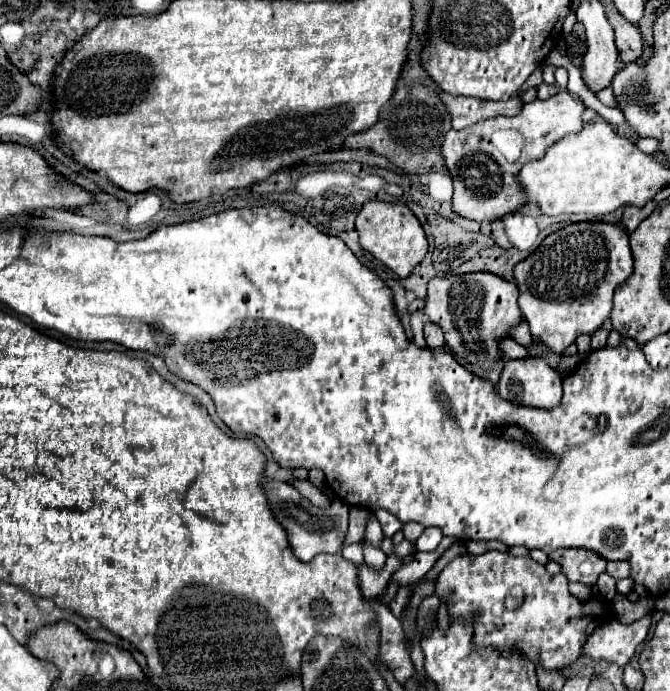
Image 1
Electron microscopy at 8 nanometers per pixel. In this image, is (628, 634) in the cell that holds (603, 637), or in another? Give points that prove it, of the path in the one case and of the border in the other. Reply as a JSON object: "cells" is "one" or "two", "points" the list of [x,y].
{"cells":"one","points":[[617,635]]}

